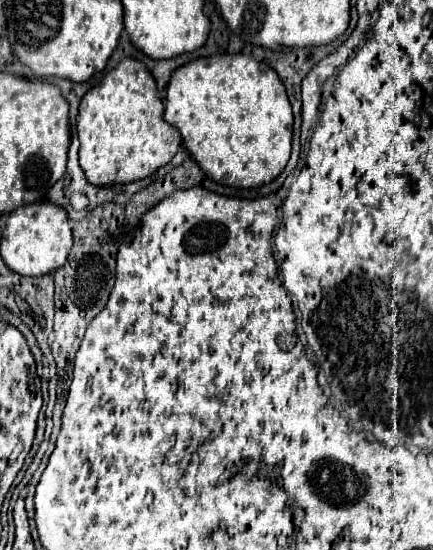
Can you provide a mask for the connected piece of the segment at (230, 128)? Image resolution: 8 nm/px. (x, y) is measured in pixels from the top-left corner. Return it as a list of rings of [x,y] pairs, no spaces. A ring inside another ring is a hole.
[[[213,54],[177,68],[165,94],[165,120],[181,132],[185,148],[201,170],[227,186],[255,188],[267,184],[283,172],[291,154],[293,114],[285,86],[267,62],[259,62],[249,54]]]

